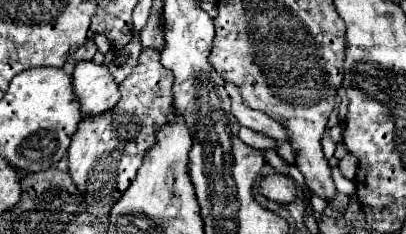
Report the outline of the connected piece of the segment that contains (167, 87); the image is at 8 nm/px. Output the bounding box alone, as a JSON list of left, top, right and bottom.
[68,51,172,217]

